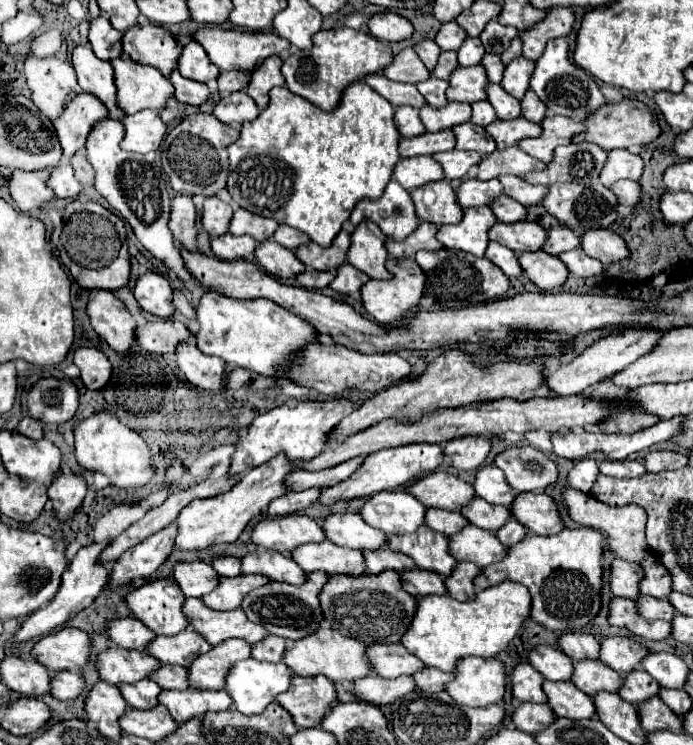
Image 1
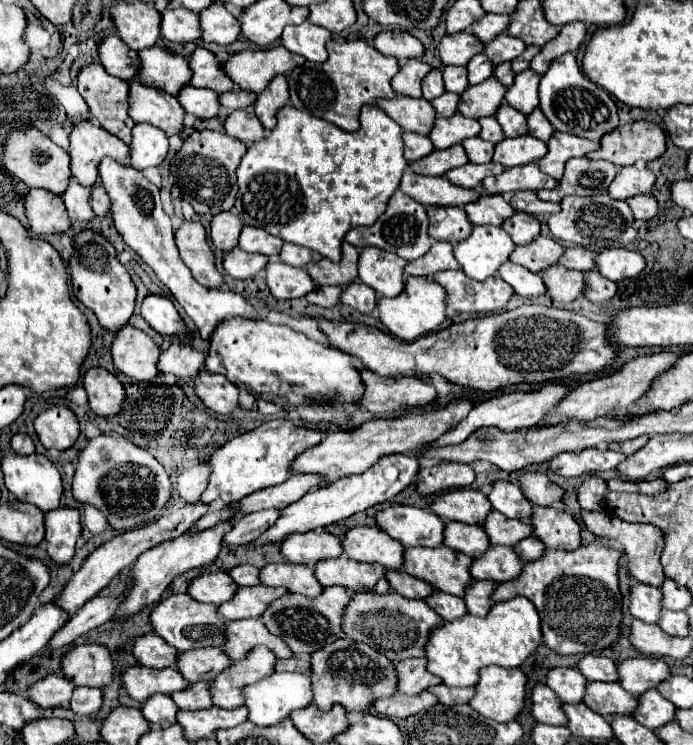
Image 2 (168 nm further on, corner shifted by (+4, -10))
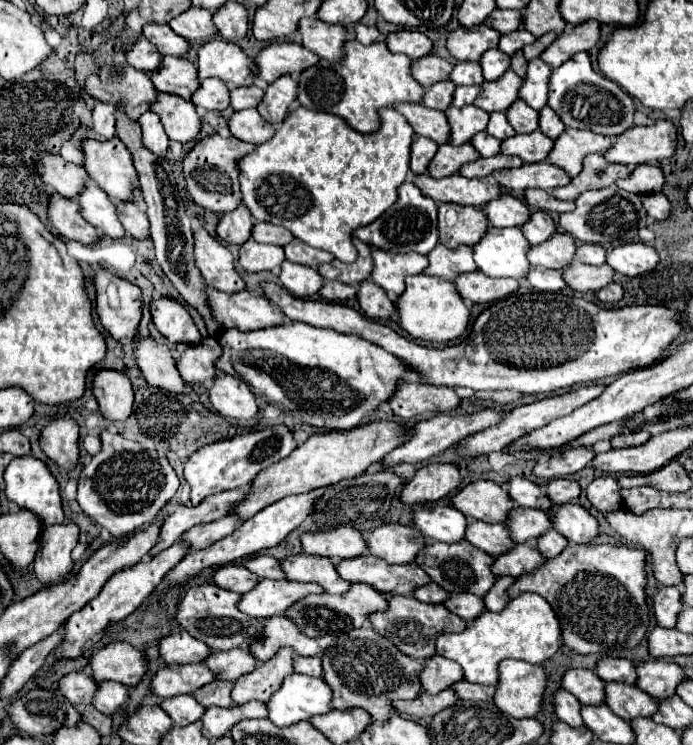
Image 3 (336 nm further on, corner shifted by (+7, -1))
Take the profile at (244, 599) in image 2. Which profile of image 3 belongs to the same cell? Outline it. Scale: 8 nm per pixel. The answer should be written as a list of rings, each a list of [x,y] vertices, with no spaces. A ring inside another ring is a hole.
[[[262,580],[254,590],[242,596],[242,612],[258,618],[282,616],[292,604],[308,594],[322,594],[318,584],[304,584],[294,580]]]

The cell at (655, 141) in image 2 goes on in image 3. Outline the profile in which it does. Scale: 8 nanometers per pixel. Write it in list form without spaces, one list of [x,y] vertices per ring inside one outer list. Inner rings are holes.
[[[658,120],[652,126],[634,126],[626,130],[626,134],[620,134],[614,146],[604,156],[614,156],[608,160],[624,166],[656,164],[674,156],[676,142],[676,126],[668,120]]]

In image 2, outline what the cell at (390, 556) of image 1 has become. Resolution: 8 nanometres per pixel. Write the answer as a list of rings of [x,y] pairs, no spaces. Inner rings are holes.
[[[389,569],[389,571],[385,571],[385,577],[387,577],[389,585],[393,587],[393,591],[397,591],[403,597],[423,599],[425,595],[433,593],[429,583],[425,583],[425,581],[421,581],[417,577],[411,577],[405,571],[401,571],[401,569]]]

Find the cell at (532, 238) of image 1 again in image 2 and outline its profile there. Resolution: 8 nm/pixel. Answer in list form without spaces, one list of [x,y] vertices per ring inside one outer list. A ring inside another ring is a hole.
[[[537,237],[533,239],[529,245],[517,245],[509,257],[509,261],[527,267],[529,271],[537,273],[553,263],[557,263],[557,259],[561,257],[563,247],[547,237]]]

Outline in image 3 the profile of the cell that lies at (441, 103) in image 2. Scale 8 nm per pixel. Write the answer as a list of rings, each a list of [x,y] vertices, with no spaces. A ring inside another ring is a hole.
[[[458,86],[454,92],[454,106],[462,108],[466,104],[472,104],[476,100],[476,96],[482,92],[482,86]]]

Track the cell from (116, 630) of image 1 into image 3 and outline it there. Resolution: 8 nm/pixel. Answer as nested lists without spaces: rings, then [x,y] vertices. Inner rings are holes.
[[[188,632],[170,634],[160,640],[160,656],[168,664],[196,664],[212,654],[202,640],[192,638]]]

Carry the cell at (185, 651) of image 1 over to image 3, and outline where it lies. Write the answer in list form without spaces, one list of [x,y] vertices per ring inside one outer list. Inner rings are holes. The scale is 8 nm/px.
[[[218,650],[214,652],[214,658],[208,658],[204,662],[206,666],[210,666],[210,670],[214,670],[218,674],[220,680],[238,680],[240,676],[252,672],[258,666],[258,660],[252,656],[252,652],[246,650]]]

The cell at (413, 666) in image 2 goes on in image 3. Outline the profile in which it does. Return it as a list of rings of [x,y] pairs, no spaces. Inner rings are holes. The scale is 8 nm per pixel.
[[[434,656],[424,662],[426,662],[426,670],[422,670],[422,686],[424,692],[428,694],[438,694],[450,688],[452,684],[464,680],[462,668],[444,656]]]

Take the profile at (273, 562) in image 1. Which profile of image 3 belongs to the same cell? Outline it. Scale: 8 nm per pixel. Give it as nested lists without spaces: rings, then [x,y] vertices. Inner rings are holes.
[[[298,554],[292,558],[282,560],[282,566],[290,580],[298,582],[316,582],[328,594],[344,594],[350,590],[350,582],[340,578],[336,566],[330,558],[312,556],[312,554]]]

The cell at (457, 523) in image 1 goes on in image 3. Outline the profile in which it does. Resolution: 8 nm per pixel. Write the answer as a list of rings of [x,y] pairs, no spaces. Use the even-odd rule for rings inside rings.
[[[470,520],[470,530],[466,532],[466,540],[494,558],[512,550],[516,544],[506,526],[488,524],[482,520]]]

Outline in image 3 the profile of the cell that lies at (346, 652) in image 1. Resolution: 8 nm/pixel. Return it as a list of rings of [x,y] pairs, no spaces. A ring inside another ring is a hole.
[[[358,628],[352,638],[340,640],[324,652],[322,658],[324,680],[334,690],[334,708],[352,710],[362,708],[378,722],[388,722],[396,700],[418,698],[420,684],[420,660],[402,654],[390,640],[382,638],[374,628]]]

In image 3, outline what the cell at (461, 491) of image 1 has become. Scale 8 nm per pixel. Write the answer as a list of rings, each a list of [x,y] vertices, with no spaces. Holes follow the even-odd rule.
[[[478,480],[468,484],[452,498],[452,502],[454,508],[462,510],[468,518],[476,518],[492,524],[504,524],[512,508],[516,508],[508,492],[492,480]]]

